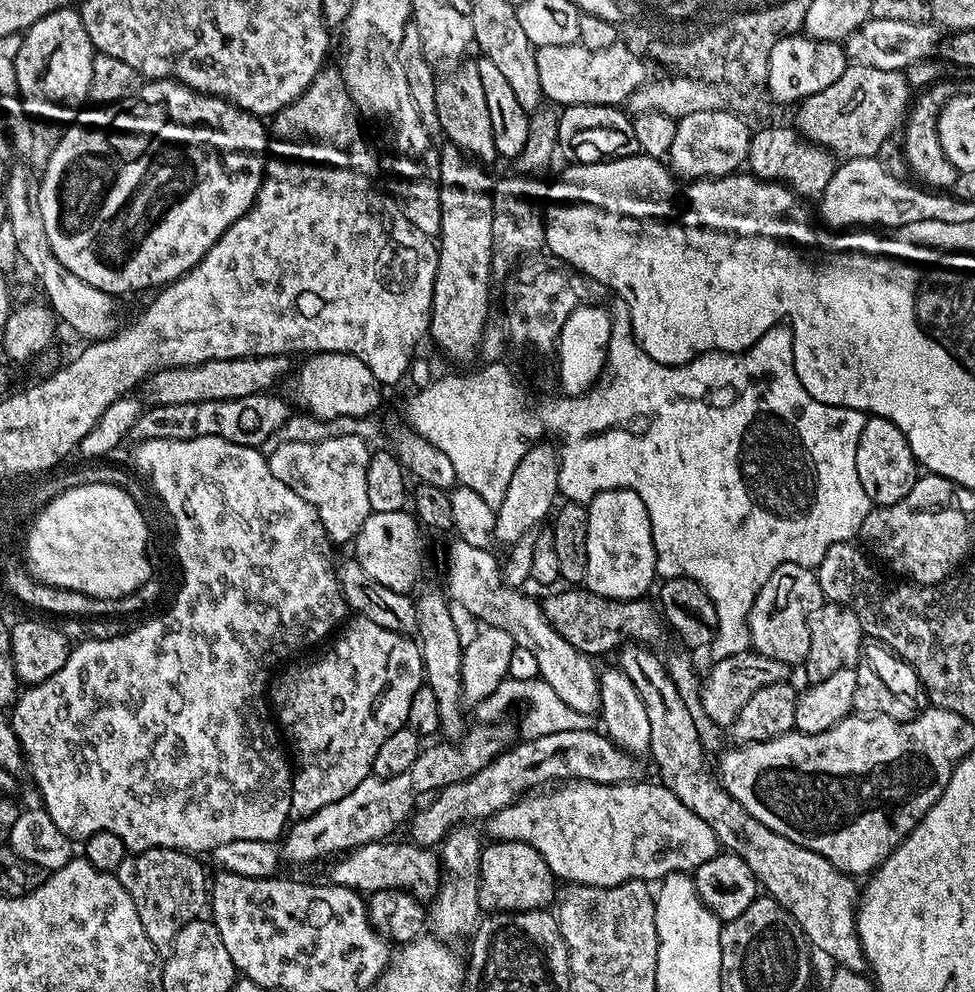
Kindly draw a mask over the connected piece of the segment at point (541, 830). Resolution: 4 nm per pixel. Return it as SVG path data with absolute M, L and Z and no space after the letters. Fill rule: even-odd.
M585 780L557 783L547 790L533 790L521 796L506 810L488 817L486 827L493 841L513 840L534 846L550 866L557 881L569 885L585 884L595 888L613 888L627 880L656 882L671 872L695 873L702 862L710 862L721 851L714 830L694 814L670 789L659 782L630 784L599 784Z

